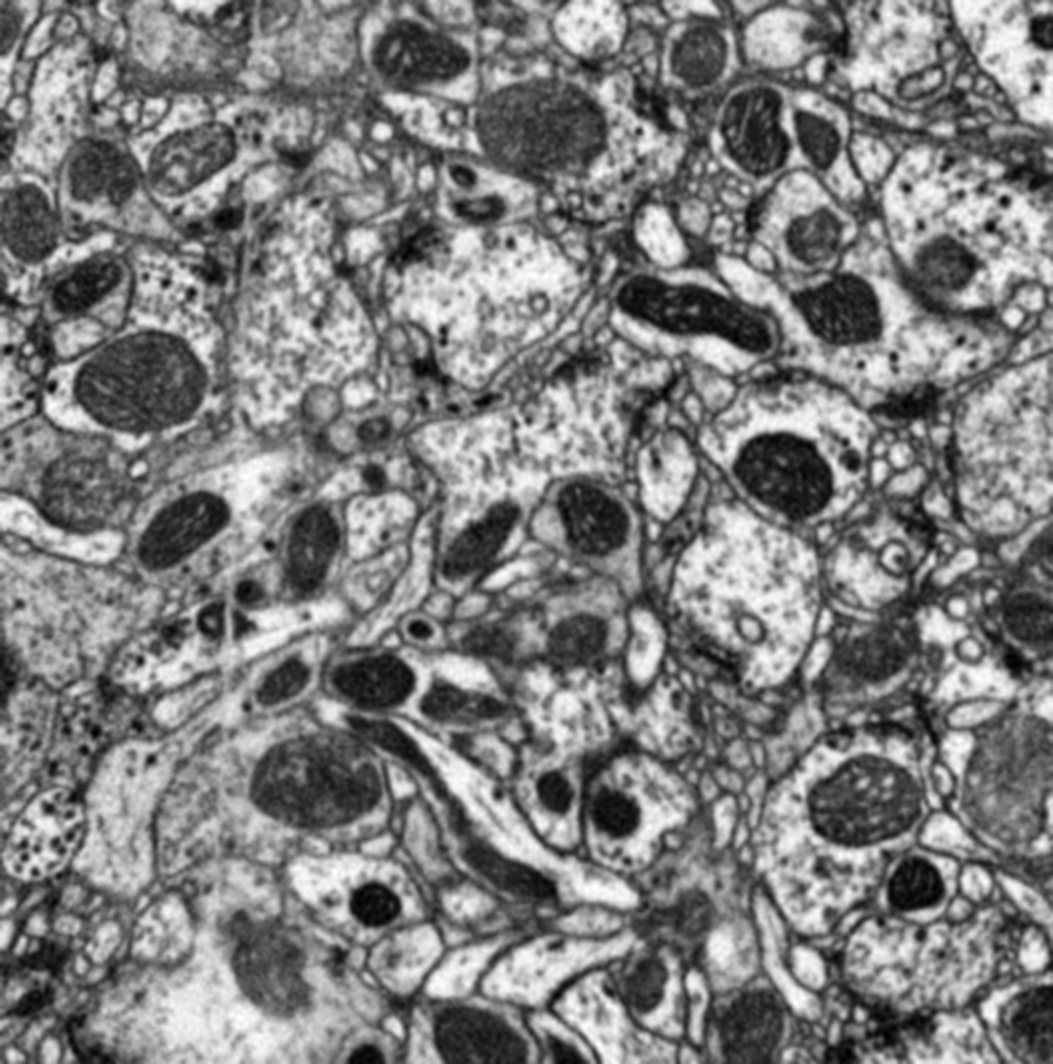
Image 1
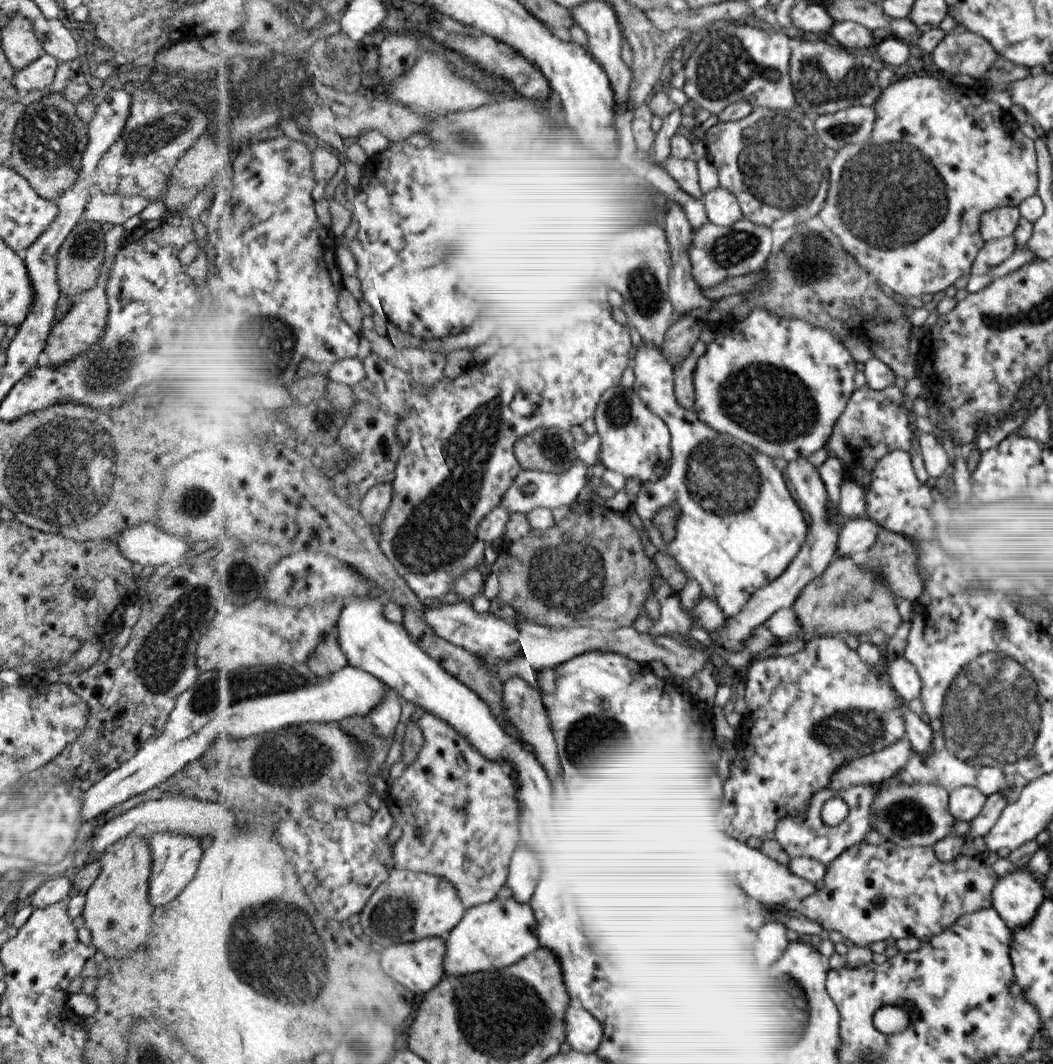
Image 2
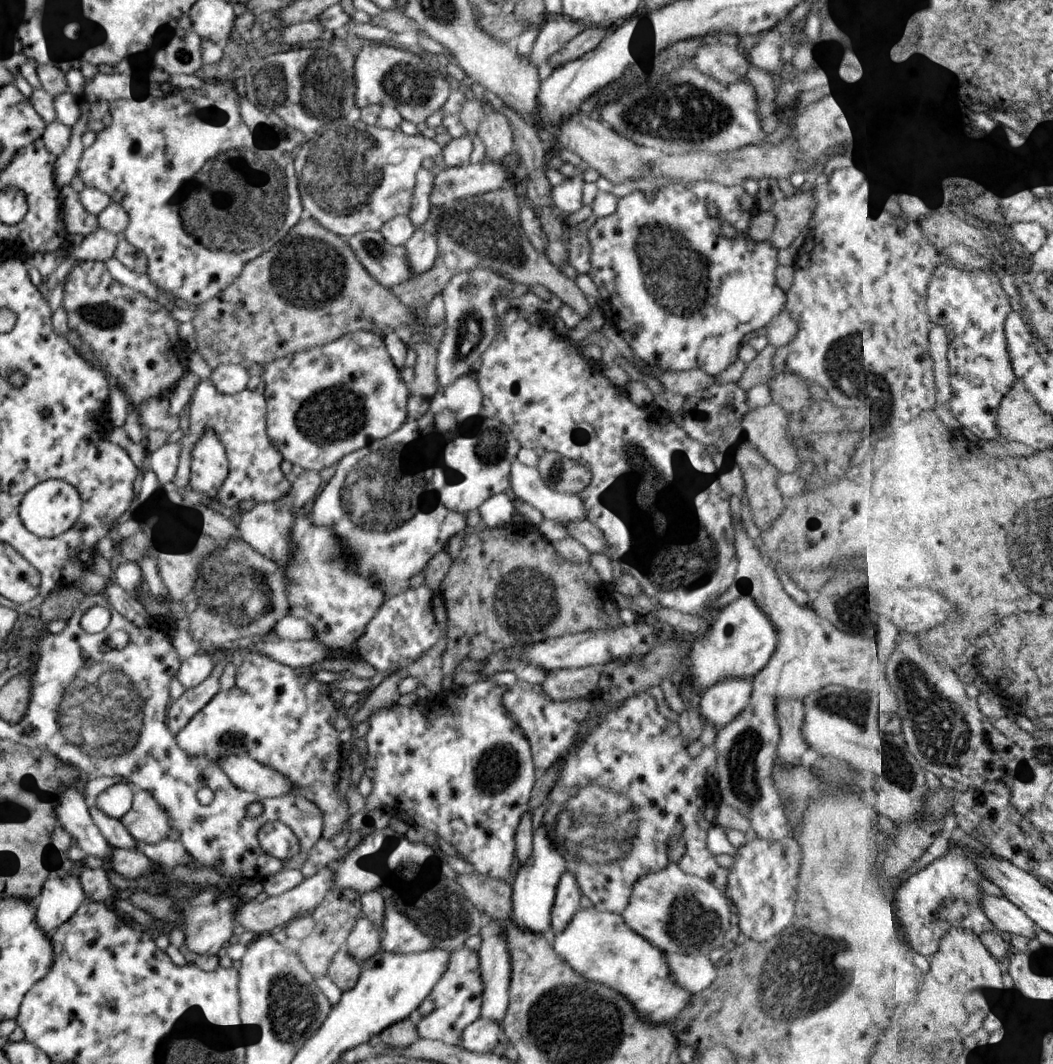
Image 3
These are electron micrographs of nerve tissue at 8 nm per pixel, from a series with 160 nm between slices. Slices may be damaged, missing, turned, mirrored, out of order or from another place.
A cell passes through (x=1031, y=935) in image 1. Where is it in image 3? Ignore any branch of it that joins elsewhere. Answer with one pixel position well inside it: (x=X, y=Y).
(x=60, y=898)

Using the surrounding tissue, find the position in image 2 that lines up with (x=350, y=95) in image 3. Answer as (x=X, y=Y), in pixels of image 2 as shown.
(x=779, y=85)

